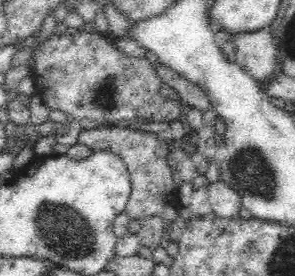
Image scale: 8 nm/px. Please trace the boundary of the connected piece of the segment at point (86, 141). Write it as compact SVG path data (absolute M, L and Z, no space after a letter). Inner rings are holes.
M92 125L79 132L77 142L93 151L113 152L127 165L132 191L126 204L126 211L131 220L142 221L147 217L161 217L167 226L170 226L182 213L178 204L178 189L173 183L171 168L168 166L168 155L174 144L170 129L152 133L129 129L126 125Z

